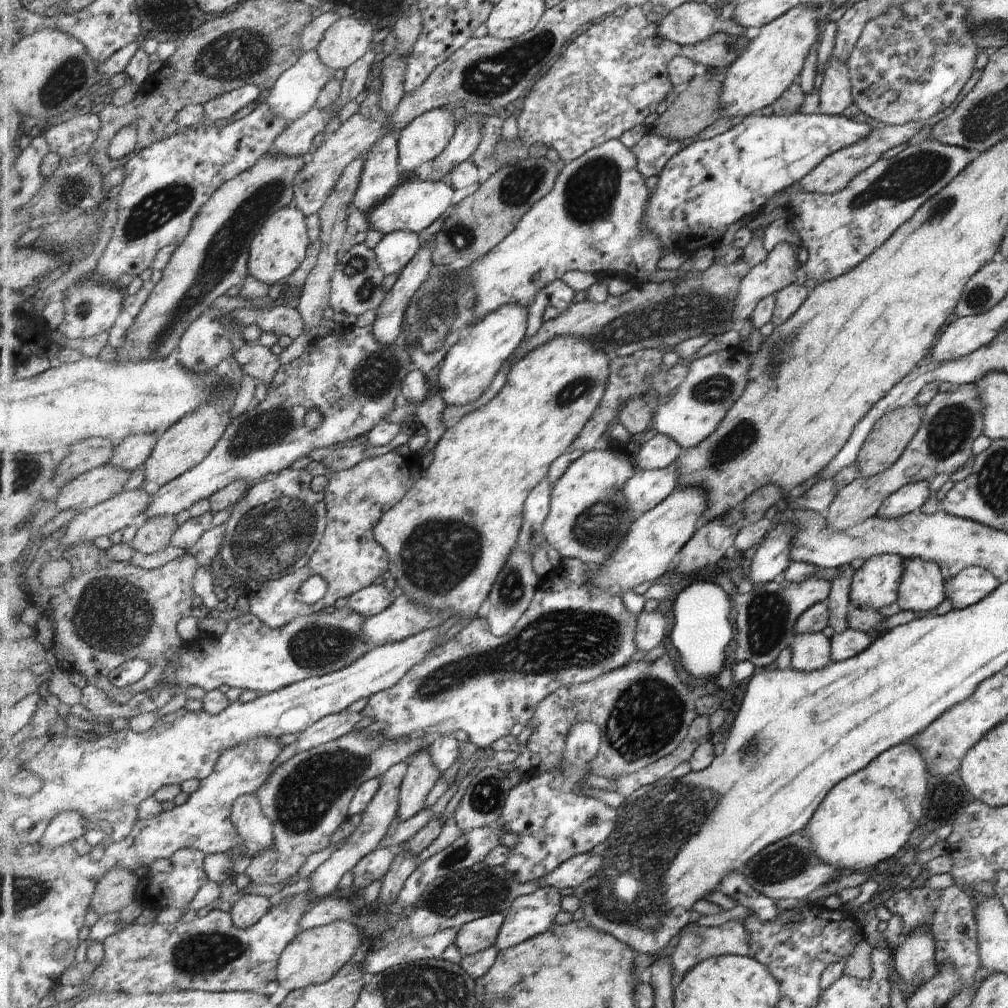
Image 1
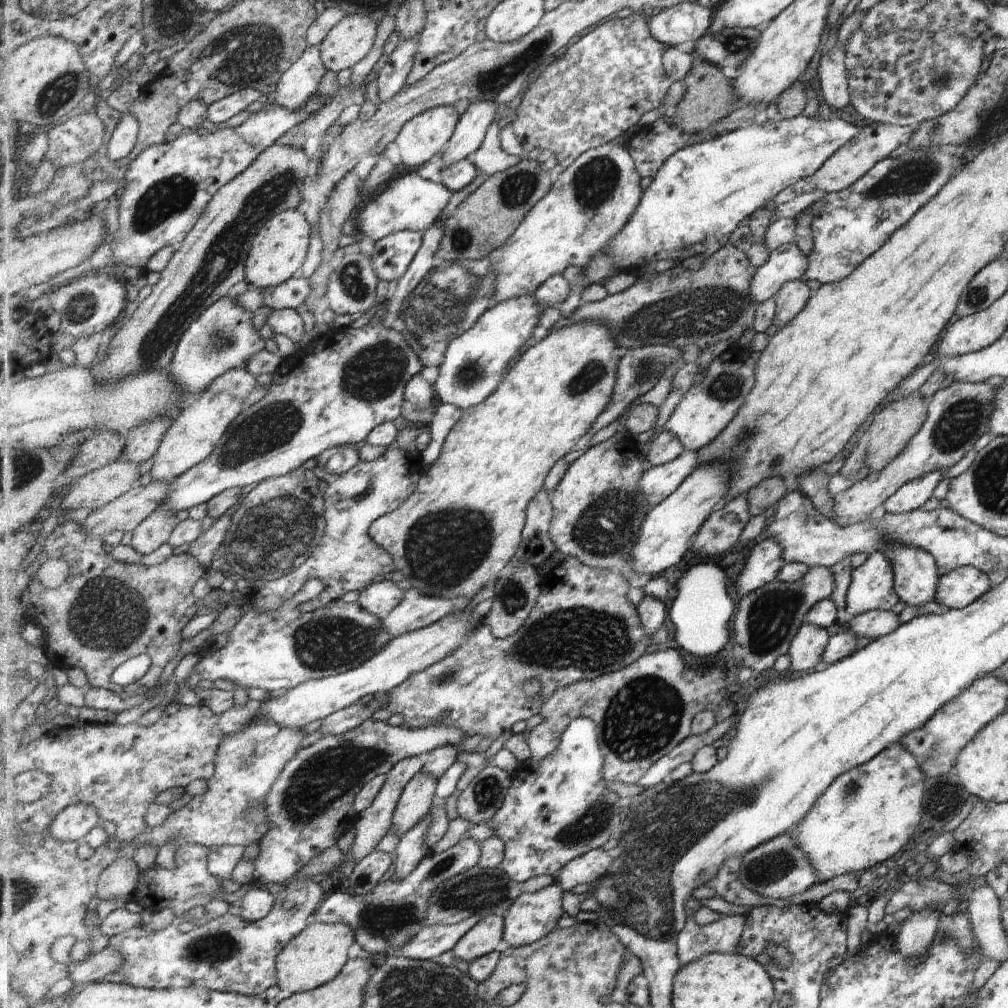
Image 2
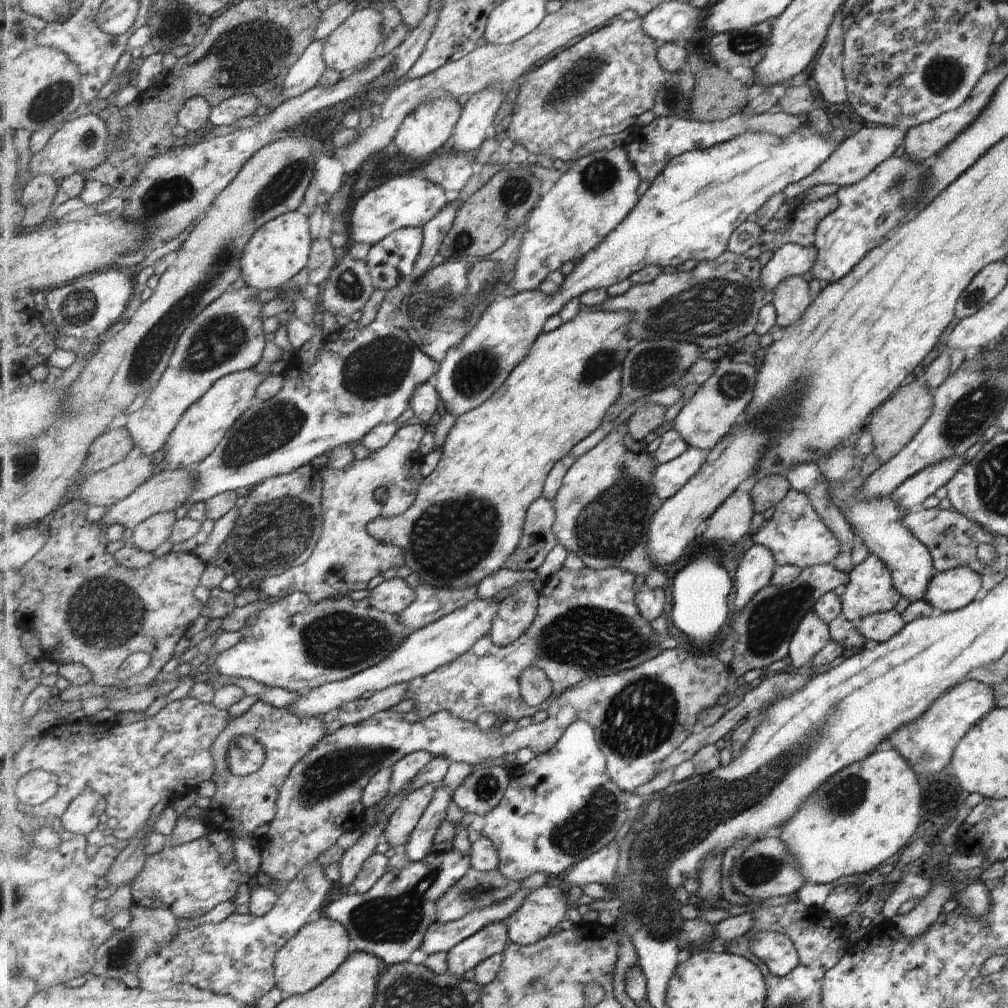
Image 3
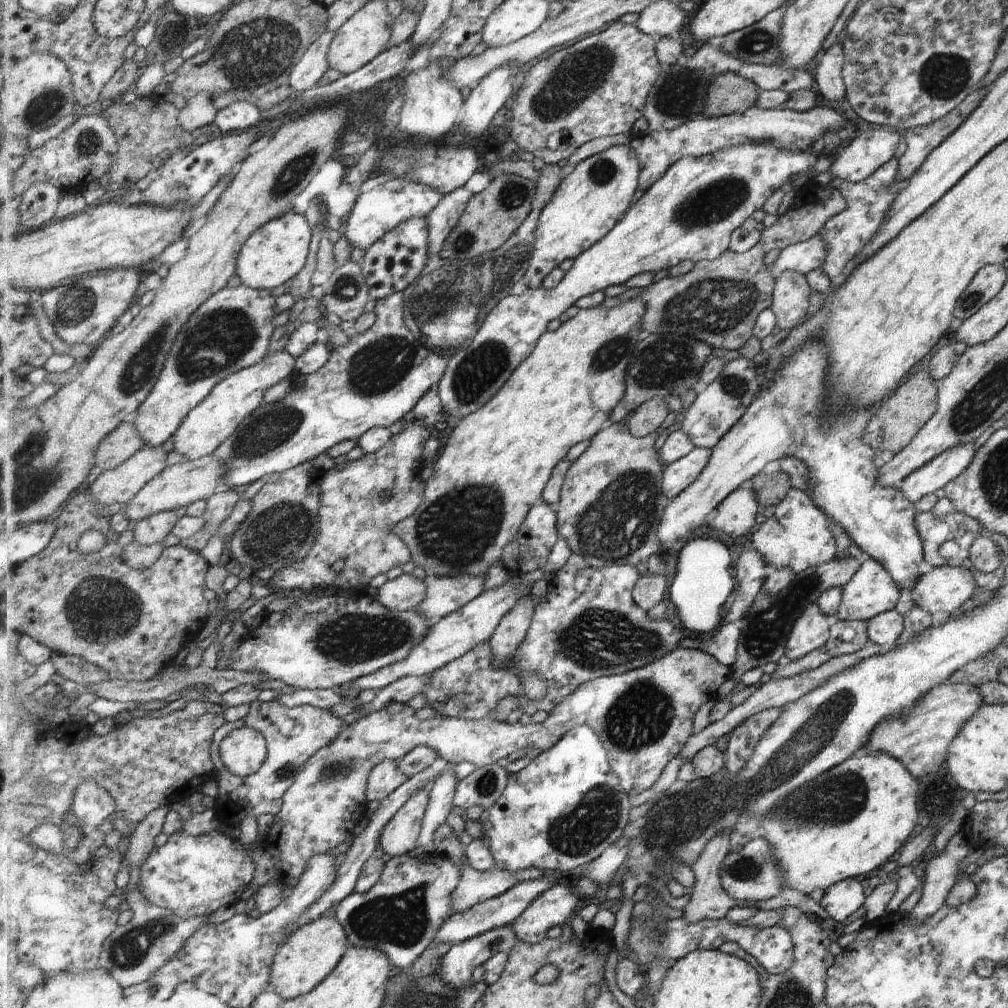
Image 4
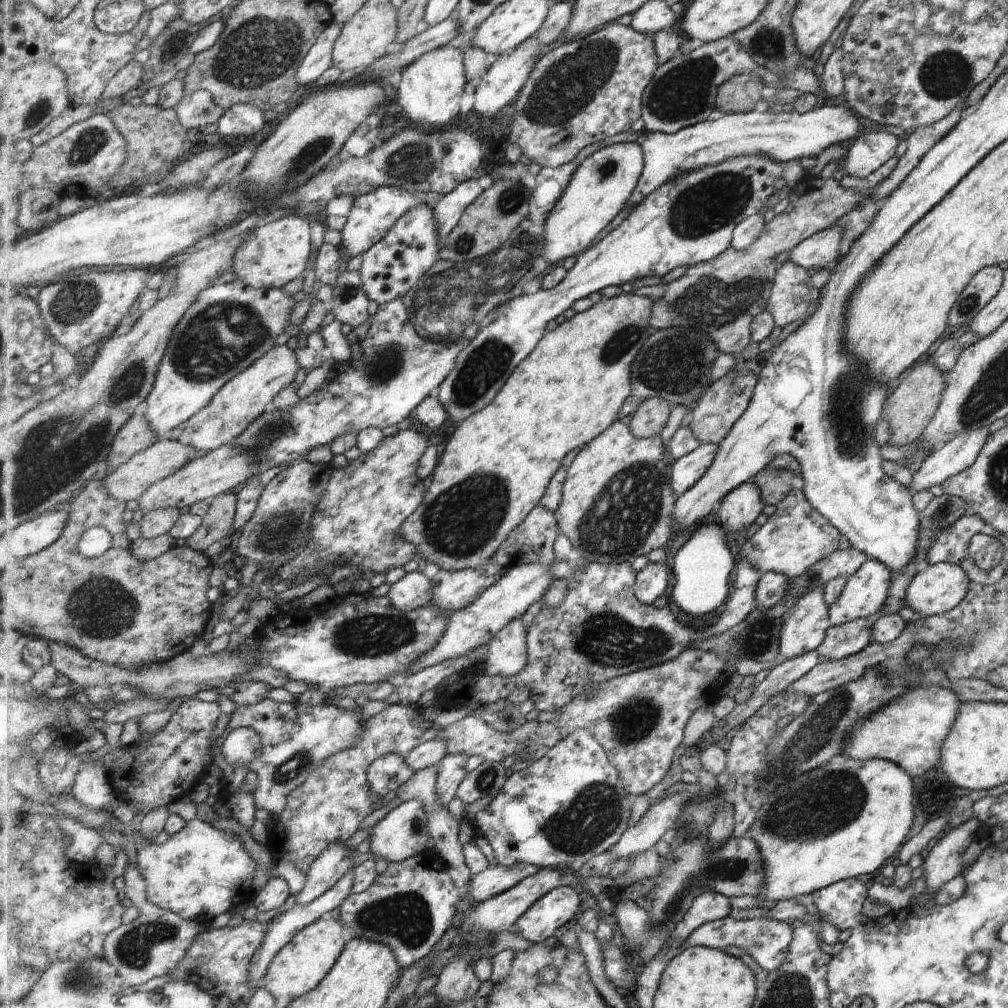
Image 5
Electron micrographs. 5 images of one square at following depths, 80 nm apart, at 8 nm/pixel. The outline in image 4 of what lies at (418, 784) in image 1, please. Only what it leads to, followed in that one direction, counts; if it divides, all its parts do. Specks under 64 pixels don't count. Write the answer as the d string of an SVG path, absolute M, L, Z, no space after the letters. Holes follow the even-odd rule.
M431 786L415 793L385 825L378 846L383 853L394 856L413 852L424 828L424 816L430 801Z

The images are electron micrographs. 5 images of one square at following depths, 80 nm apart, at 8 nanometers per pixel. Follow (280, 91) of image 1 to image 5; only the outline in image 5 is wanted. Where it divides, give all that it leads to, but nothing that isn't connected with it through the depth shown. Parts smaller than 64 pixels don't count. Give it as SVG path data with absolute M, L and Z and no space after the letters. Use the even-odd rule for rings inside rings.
M333 22L318 38L315 46L305 57L298 73L298 81L301 86L309 86L310 84L311 88L315 88L318 85L320 76L334 65L334 46L337 39L341 36L344 26Z

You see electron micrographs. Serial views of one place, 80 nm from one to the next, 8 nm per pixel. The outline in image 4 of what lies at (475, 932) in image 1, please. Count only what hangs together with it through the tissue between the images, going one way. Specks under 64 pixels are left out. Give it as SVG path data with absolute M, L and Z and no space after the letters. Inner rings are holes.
M501 927L453 945L442 957L439 976L456 990L472 987L475 984L473 982L475 968L484 965L497 953L509 954L518 942L519 940L512 927Z

